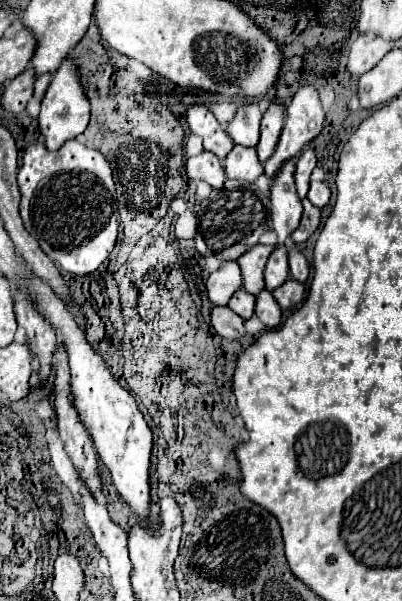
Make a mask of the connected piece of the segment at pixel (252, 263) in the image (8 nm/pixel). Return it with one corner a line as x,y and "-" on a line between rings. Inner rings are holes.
258,244
258,246
250,248
242,258
238,258
246,292
258,296
262,290
266,290
266,286
264,286
264,266
266,266
266,260
268,260
272,250
274,250
272,246

